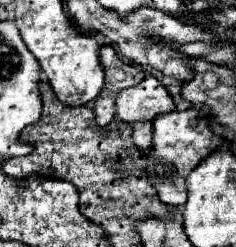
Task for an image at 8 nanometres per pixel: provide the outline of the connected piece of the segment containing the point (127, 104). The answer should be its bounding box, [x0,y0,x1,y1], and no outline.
[115,76,175,150]

